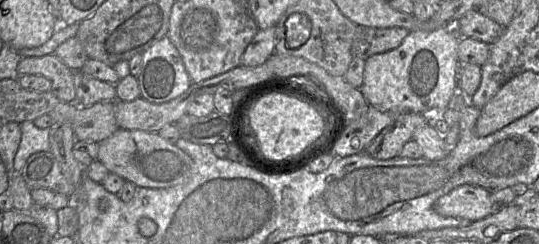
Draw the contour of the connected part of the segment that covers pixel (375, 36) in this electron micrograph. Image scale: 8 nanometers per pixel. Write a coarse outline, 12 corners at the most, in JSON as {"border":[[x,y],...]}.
{"border":[[357,25],[352,56],[395,49],[409,32]]}

